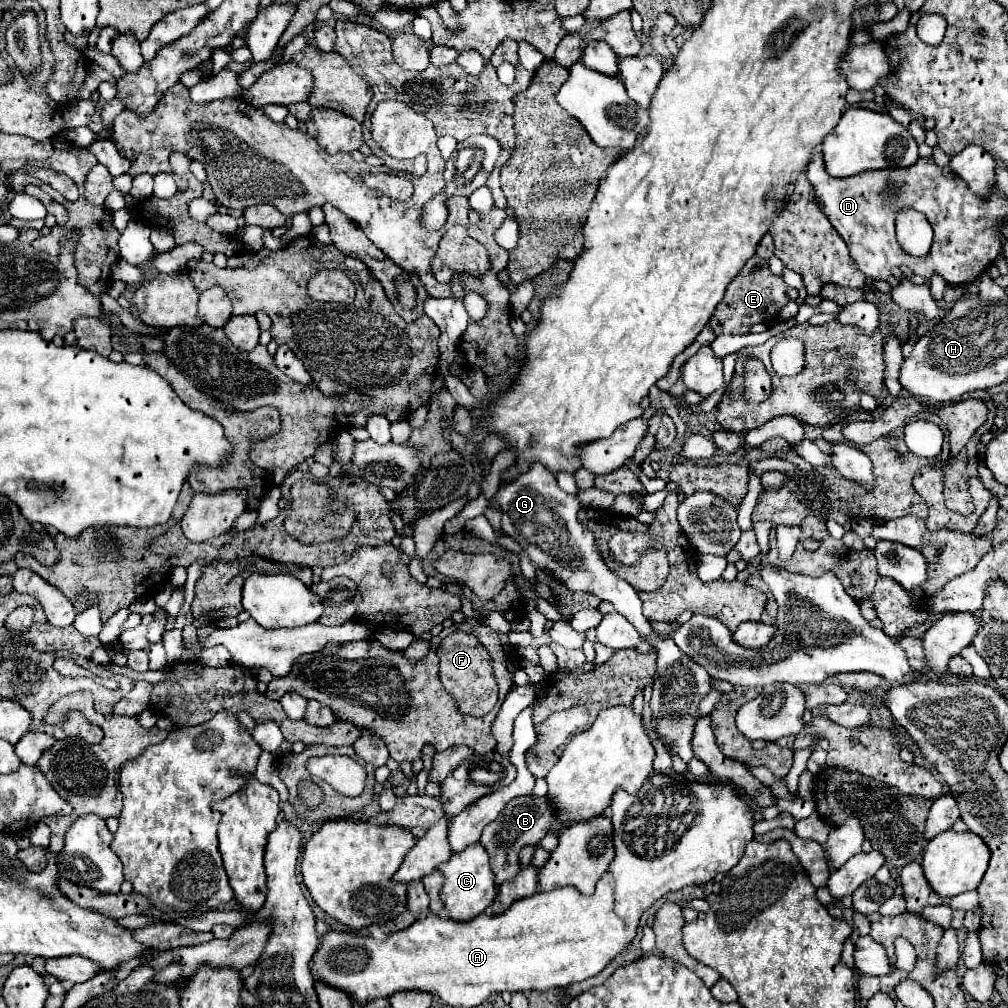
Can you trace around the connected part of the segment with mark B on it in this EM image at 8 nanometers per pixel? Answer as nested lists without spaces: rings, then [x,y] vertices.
[[[523,795],[523,797],[511,799],[505,805],[505,809],[499,813],[499,817],[483,829],[479,843],[489,853],[491,871],[495,875],[495,887],[517,877],[517,873],[521,869],[519,851],[525,845],[531,845],[531,843],[537,843],[539,839],[543,839],[547,833],[547,827],[551,827],[551,807],[547,807],[547,797],[533,799],[531,795]]]

